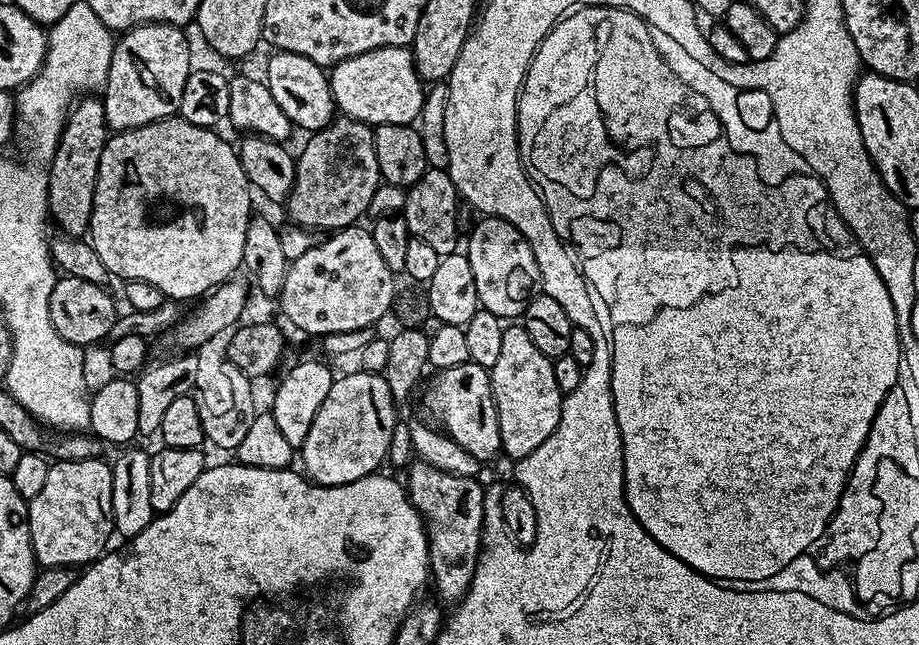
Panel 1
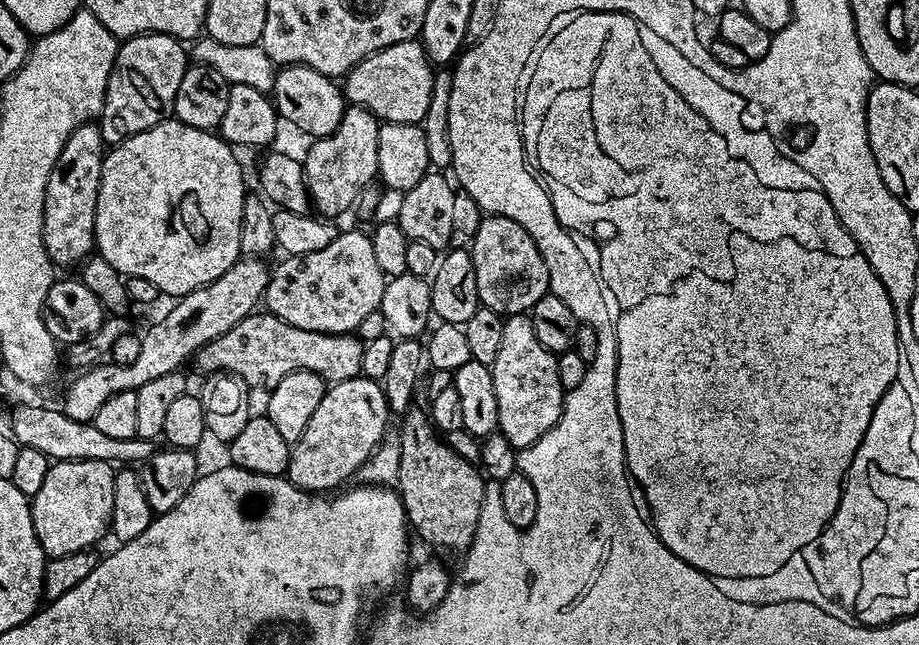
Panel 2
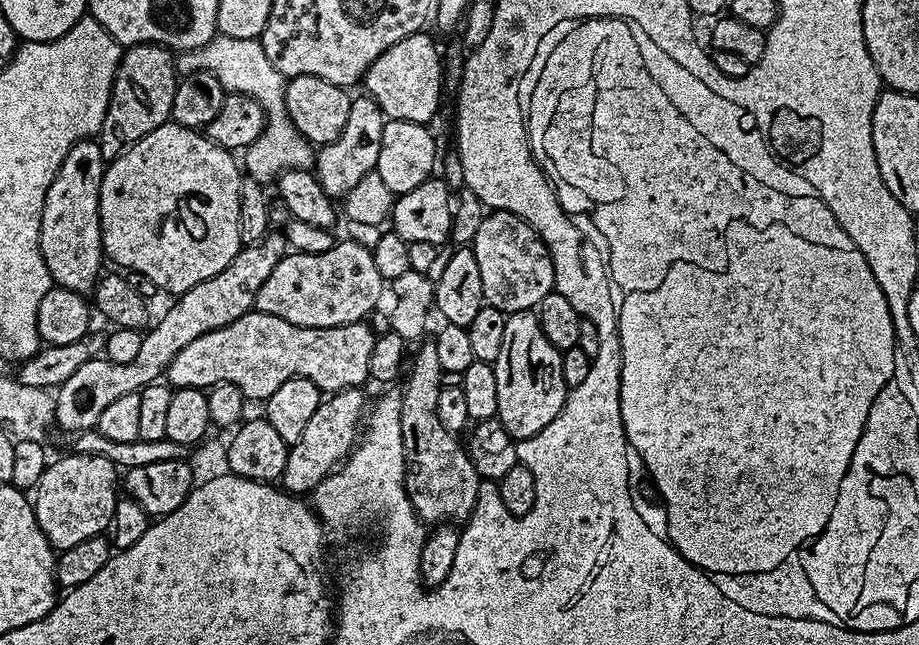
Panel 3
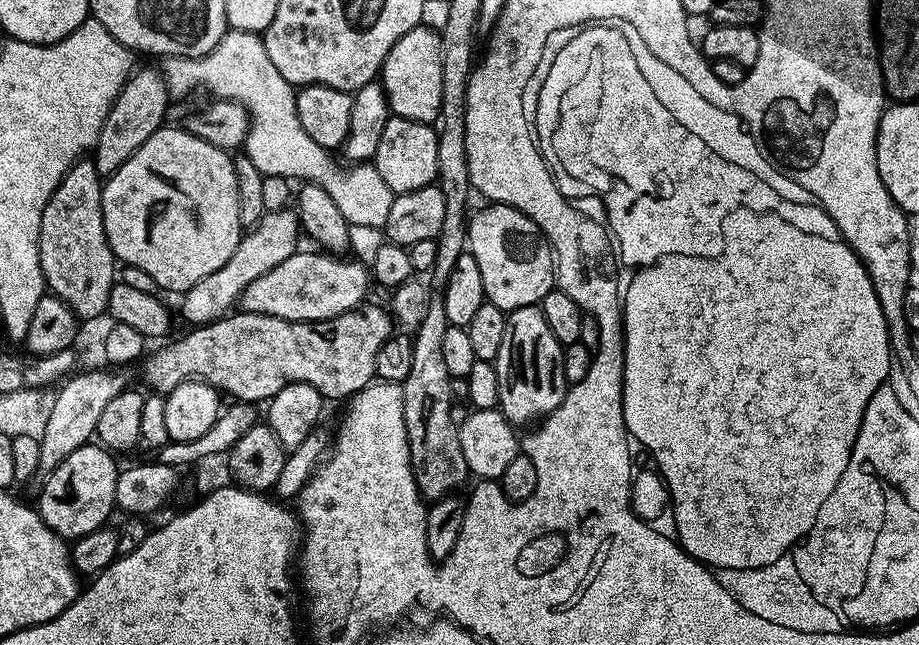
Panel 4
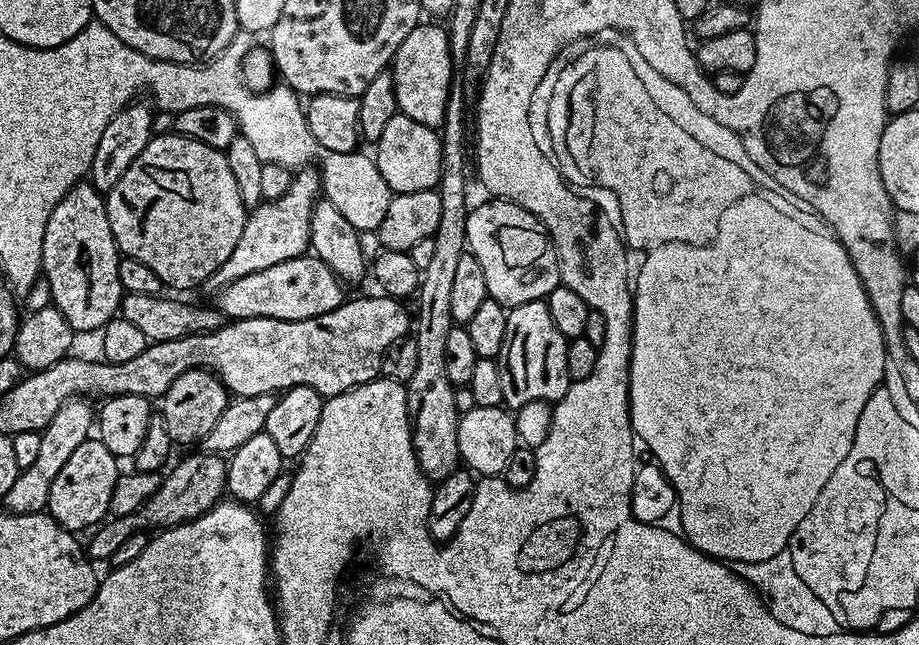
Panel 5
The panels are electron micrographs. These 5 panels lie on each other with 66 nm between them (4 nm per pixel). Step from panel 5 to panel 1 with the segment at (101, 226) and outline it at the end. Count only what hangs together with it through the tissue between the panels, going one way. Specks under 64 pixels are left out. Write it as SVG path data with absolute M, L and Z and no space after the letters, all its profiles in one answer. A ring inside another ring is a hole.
M80 98L73 103L68 121L60 135L54 158L47 165L48 211L54 224L65 236L83 237L89 231L94 206L94 190L98 182L98 166L102 150L110 139L110 129L100 98Z

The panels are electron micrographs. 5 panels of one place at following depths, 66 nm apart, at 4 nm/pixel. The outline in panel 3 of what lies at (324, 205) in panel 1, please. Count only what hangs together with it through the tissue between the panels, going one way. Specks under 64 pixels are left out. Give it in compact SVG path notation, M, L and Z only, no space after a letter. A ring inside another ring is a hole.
M367 94L357 95L350 106L350 118L346 118L346 127L333 144L325 144L315 153L314 171L322 190L333 198L347 197L354 186L366 178L366 174L376 171L378 149L382 147L382 130L385 122L384 111Z

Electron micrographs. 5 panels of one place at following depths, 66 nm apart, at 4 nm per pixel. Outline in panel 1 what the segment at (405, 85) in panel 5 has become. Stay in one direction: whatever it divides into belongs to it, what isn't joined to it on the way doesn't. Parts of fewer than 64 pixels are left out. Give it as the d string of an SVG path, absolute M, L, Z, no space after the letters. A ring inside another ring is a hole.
M407 47L375 48L366 54L358 54L333 64L328 77L332 97L337 109L349 120L361 120L364 124L410 124L415 125L424 108L425 81L416 72L414 58Z

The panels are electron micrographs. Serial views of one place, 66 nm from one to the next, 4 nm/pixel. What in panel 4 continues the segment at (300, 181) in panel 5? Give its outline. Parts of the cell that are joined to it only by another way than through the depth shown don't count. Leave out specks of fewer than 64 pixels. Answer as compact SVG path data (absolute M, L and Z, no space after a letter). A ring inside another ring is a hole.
M291 207L280 209L277 212L265 211L264 217L258 221L255 228L245 231L241 235L238 246L234 250L234 254L230 254L226 266L222 266L222 270L214 270L214 274L206 274L206 278L202 278L202 282L194 282L194 286L190 286L190 290L183 293L181 300L184 301L180 304L180 312L189 320L187 323L192 326L212 324L215 320L221 320L224 315L231 313L241 294L246 290L246 286L250 286L250 282L254 282L254 278L266 274L266 270L274 270L274 266L278 266L278 262L286 262L286 258L293 256L298 250L299 244L296 243L299 240L302 240L300 217Z

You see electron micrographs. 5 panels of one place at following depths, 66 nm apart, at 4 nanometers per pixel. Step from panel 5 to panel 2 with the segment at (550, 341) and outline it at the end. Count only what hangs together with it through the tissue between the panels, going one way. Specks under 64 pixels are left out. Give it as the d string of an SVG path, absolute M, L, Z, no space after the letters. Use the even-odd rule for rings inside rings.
M512 314L505 319L502 346L490 367L498 402L498 432L514 449L528 448L562 416L566 393L562 382L558 382L556 356L538 342L538 334L534 334L534 326L527 315Z

